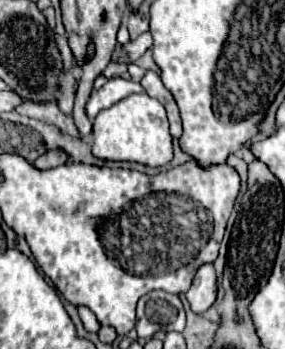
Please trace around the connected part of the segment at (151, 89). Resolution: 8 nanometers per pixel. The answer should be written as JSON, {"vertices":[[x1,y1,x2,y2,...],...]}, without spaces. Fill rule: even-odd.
{"vertices":[[147,71,147,75,143,77,141,85,145,87,145,91,155,97,165,109,167,109,167,117,169,117,169,123,171,123,171,135,175,139,181,137,181,119,179,119,179,109,177,109,177,103,173,99,173,95,165,89,165,85,161,83,161,77,153,71]]}

